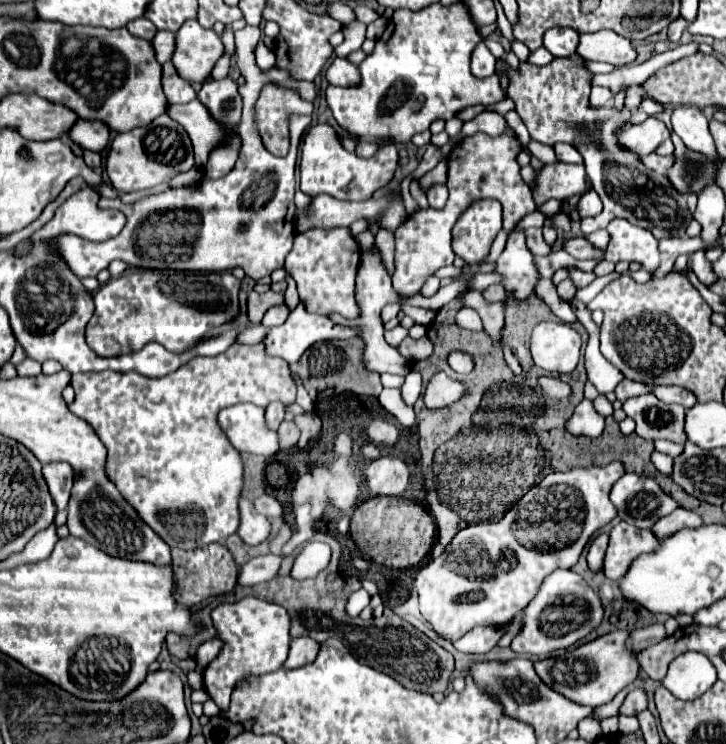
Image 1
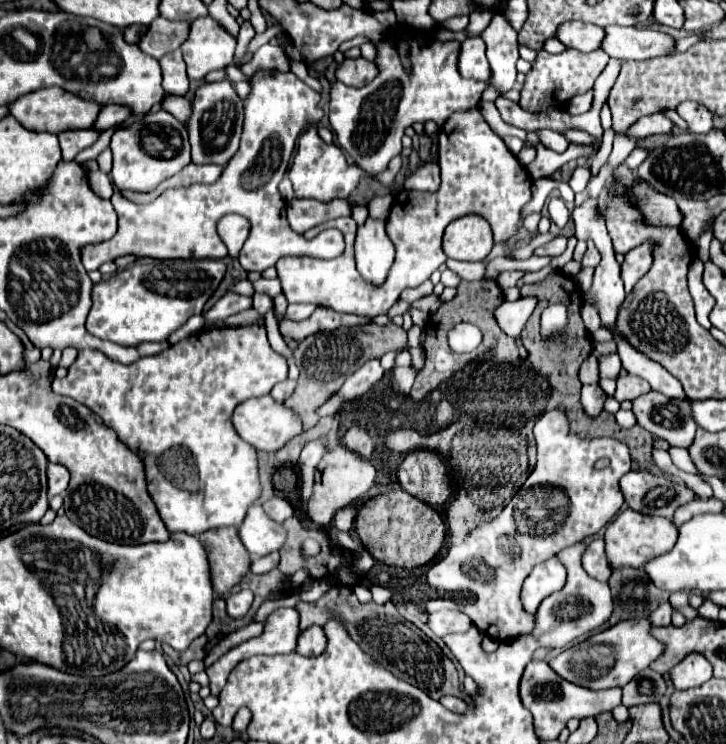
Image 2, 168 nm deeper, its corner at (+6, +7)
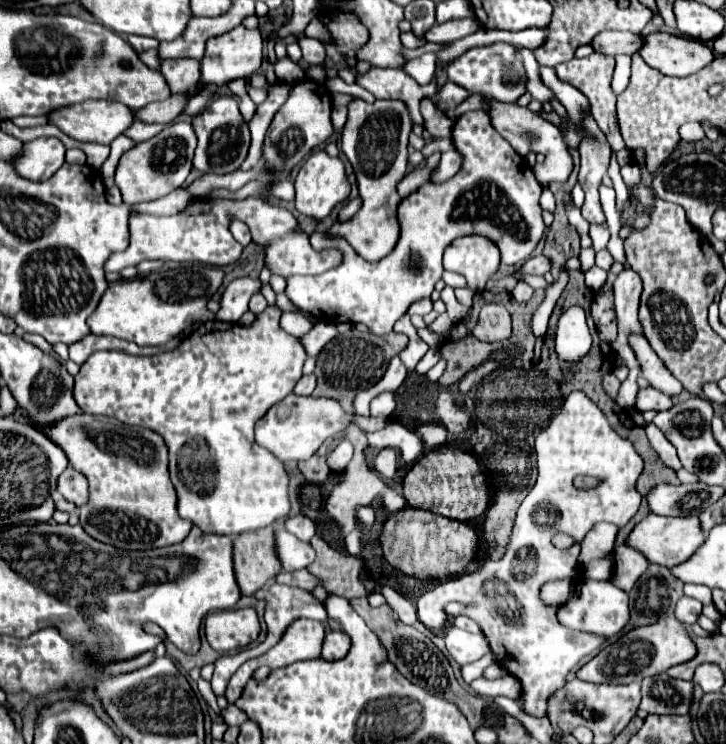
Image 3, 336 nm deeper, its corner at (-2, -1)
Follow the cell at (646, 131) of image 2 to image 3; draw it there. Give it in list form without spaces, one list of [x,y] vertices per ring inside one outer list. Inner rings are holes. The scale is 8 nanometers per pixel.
[[[686,123],[686,125],[682,125],[680,127],[680,135],[688,143],[696,143],[696,141],[702,141],[706,137],[700,123]]]

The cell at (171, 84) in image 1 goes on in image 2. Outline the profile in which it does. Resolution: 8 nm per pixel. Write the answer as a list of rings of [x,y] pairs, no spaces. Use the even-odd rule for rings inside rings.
[[[180,49],[164,55],[160,59],[162,67],[162,87],[168,95],[186,95],[188,93],[188,75],[186,75],[186,65],[182,59]]]

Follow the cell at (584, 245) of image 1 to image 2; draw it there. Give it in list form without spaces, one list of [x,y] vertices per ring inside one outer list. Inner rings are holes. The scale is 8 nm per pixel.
[[[558,235],[558,237],[554,237],[550,243],[546,243],[544,247],[540,247],[540,249],[536,249],[534,251],[534,255],[550,255],[550,257],[556,257],[556,255],[562,255],[564,253],[564,249],[566,249],[566,243],[568,243],[568,239],[564,237],[564,235]]]

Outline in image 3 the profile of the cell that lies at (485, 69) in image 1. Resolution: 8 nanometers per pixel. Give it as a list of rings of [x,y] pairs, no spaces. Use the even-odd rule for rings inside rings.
[[[492,43],[492,45],[468,49],[464,55],[460,55],[456,61],[450,63],[448,79],[464,87],[468,93],[482,93],[494,99],[502,99],[502,103],[514,103],[518,97],[522,97],[528,91],[524,63],[516,47],[510,43]]]

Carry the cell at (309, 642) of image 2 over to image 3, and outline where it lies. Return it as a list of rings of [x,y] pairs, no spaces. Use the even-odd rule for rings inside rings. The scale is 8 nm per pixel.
[[[328,631],[322,647],[322,657],[324,659],[342,659],[350,651],[350,637],[344,631]]]

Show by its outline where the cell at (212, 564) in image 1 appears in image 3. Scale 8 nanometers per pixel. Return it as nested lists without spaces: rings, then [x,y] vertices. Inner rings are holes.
[[[272,527],[234,537],[234,569],[242,595],[254,595],[282,571]]]

